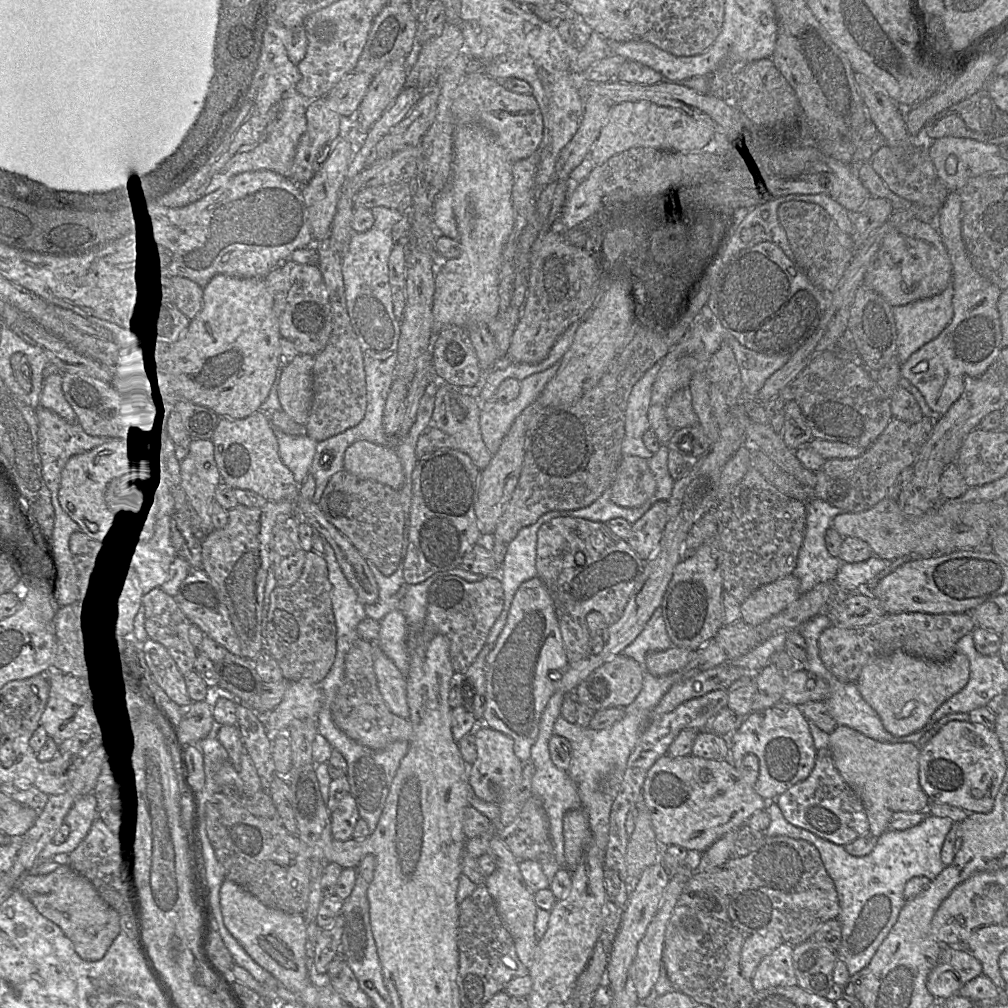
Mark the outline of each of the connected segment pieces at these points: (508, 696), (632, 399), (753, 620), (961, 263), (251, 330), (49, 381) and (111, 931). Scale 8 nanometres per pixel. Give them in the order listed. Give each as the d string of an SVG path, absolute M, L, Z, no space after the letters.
M537 576L530 580L525 581L520 585L516 591L514 598L512 600L505 625L499 634L496 642L491 648L491 652L486 657L485 661L485 707L483 712L482 721L478 721L479 724L485 724L486 726L498 730L513 740L513 751L514 754L519 758L521 762L526 762L530 760L531 747L535 743L538 733L541 715L549 701L549 699L556 693L555 681L552 679L550 674L554 671L563 672L568 666L567 656L563 646L563 640L555 613L555 608L553 600L543 583L543 581Z
M661 361L652 366L634 385L629 395L624 424L624 438L621 444L623 456L636 456L645 460L654 454L646 449L643 435L649 430L647 417L650 406L652 387L661 368Z
M793 574L762 585L740 604L741 621L755 627L777 615L801 595L799 588Z
M950 192L934 225L952 265L953 317L933 340L914 352L902 365L900 375L916 387L934 415L944 414L961 395L965 379L982 375L1000 351L1001 326L997 302L1001 290L972 266L961 236L962 208L957 192Z
M222 274L214 276L207 286L204 287L201 310L191 319L188 329L180 341L176 345L168 347L168 375L175 385L177 401L187 401L205 406L213 410L220 418L244 419L259 411L270 393L277 372L281 371L278 366L281 338L279 320L276 315L273 298L265 284L264 278L237 278Z
M61 372L52 373L44 378L39 406L53 410L70 424L78 423L74 411L64 398L61 383Z
M62 864L48 874L21 876L16 884L16 890L21 892L44 917L61 928L66 937L72 942L76 953L84 960L98 961L107 952L114 939L120 933L118 913L107 904L92 883L74 871L69 864Z

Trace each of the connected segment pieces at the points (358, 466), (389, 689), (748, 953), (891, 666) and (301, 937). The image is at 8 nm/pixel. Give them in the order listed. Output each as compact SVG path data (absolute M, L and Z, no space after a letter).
M356 441L344 452L343 468L358 478L377 481L396 491L404 484L402 462L393 447Z
M376 642L372 643L373 669L379 692L389 710L403 718L410 716L406 678Z
M776 932L755 933L745 937L741 948L741 975L751 980L760 961L783 943Z
M896 650L870 660L856 683L861 696L878 713L885 729L894 736L906 736L923 728L941 704L966 686L969 677L970 663L962 653L955 652L944 661L933 661Z
M227 879L220 887L219 898L225 927L255 963L291 992L300 992L311 985L306 967L306 926L302 915L266 907L243 887Z

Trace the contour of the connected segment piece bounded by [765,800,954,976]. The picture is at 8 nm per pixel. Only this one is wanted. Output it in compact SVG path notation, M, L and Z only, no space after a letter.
M776 800L768 803L766 810L771 822L765 830L765 835L783 835L806 840L819 850L839 899L840 911L837 919L841 925L841 941L836 949L837 958L845 963L850 976L869 964L895 924L906 902L903 896L905 884L918 876L933 880L944 869L941 849L954 824L948 817L928 814L922 822L905 830L888 829L876 839L876 844L868 855L855 857L850 855L844 846L789 823Z

